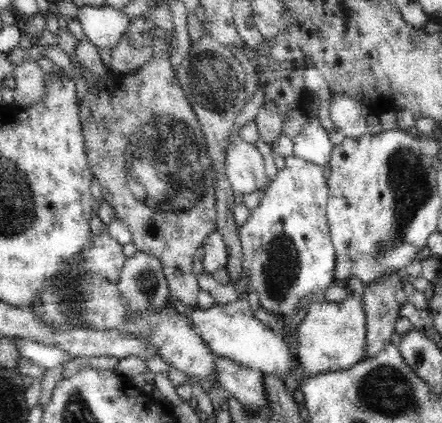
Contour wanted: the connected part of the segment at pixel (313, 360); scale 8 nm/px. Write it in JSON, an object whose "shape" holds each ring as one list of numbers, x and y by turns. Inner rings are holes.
{"shape":[[345,275,347,297,337,302,312,303,307,317,296,328,297,355,308,373,323,373,351,369,369,358,367,353,367,318,363,309,366,283,360,277]]}

